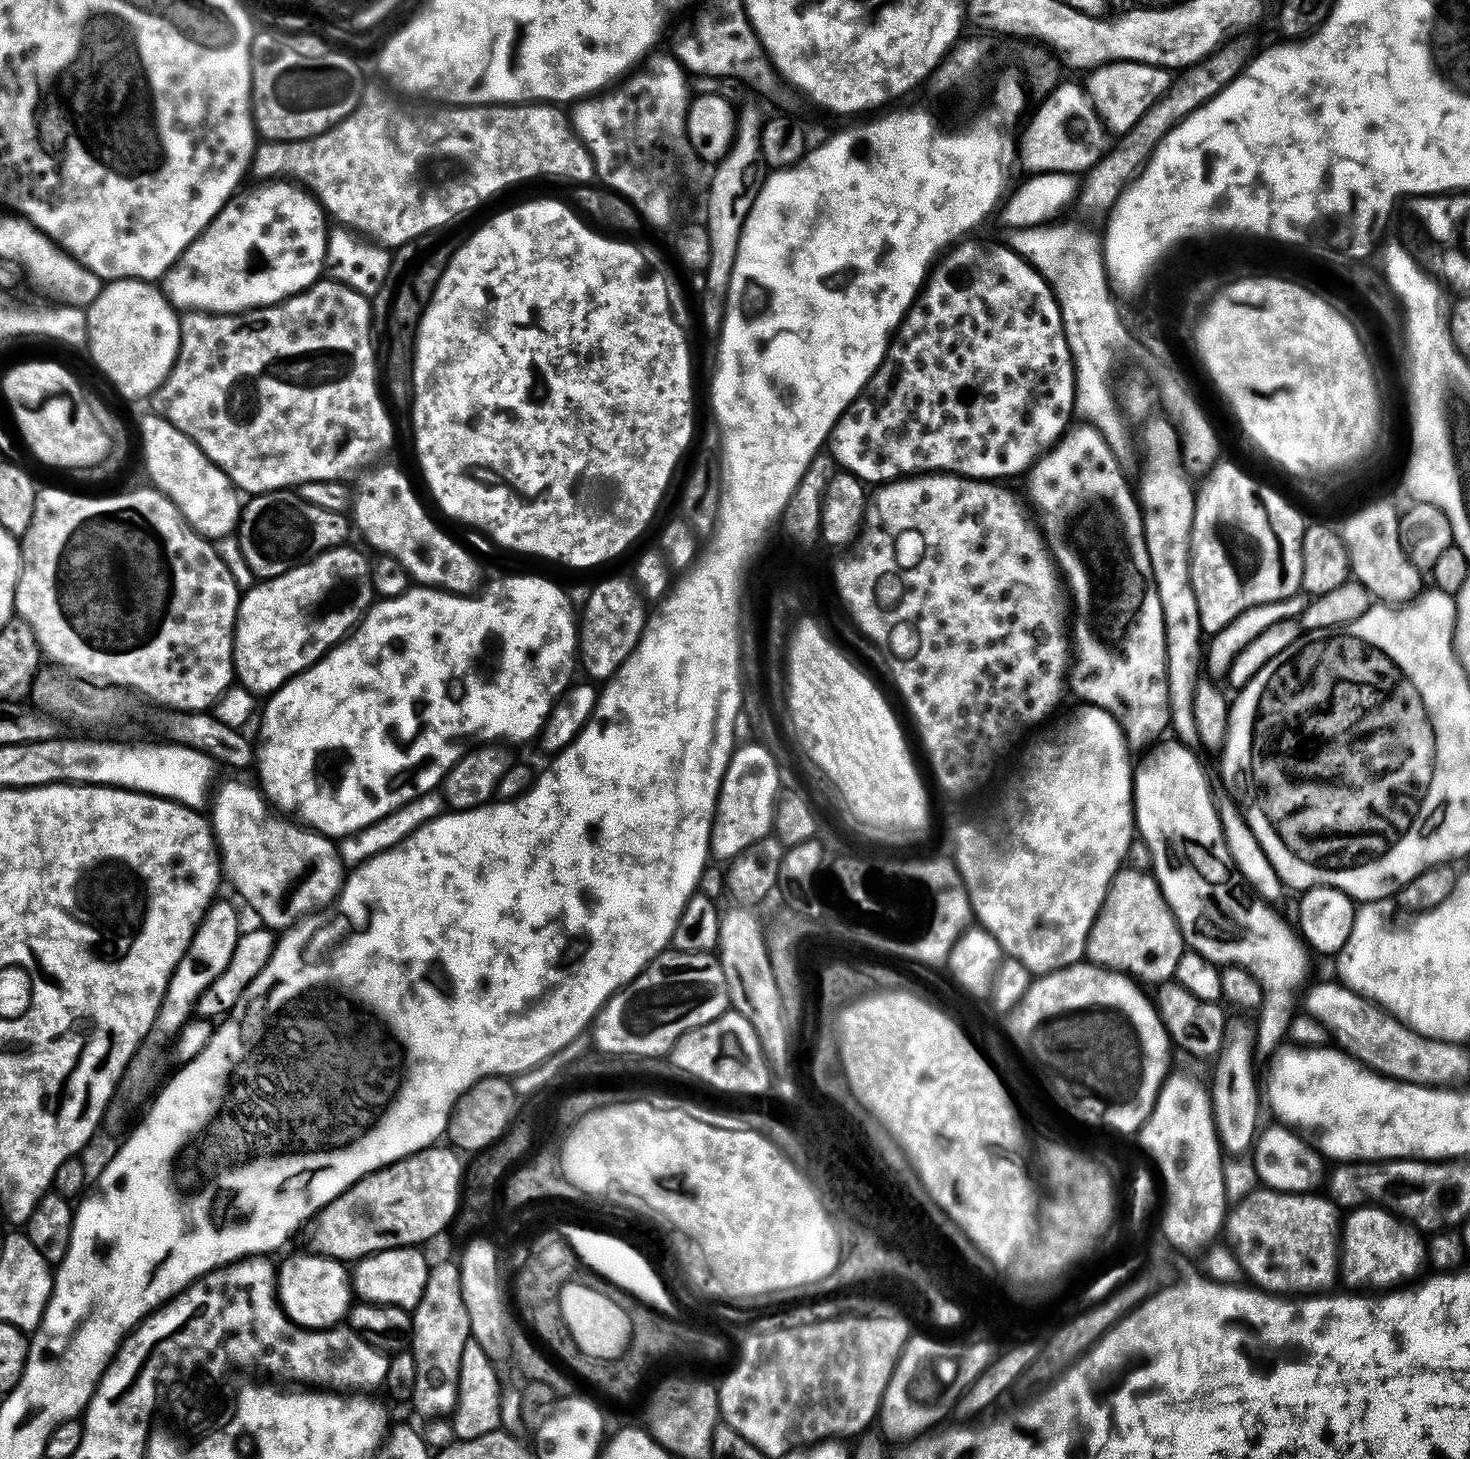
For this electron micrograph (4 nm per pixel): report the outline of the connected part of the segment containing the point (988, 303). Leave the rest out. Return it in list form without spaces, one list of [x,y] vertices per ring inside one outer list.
[[[960,244],[944,261],[937,263],[935,267],[931,269],[930,275],[912,308],[909,309],[907,315],[901,321],[898,328],[896,328],[894,335],[891,337],[888,350],[884,355],[884,360],[881,362],[881,366],[875,373],[873,373],[868,384],[865,385],[863,392],[847,409],[845,409],[839,421],[832,430],[831,436],[828,437],[828,443],[826,445],[827,451],[832,451],[832,456],[841,464],[843,471],[847,475],[855,477],[857,480],[863,482],[865,485],[870,486],[882,486],[887,482],[901,479],[902,474],[910,474],[915,470],[924,470],[929,464],[929,469],[943,470],[948,474],[955,474],[957,476],[966,476],[970,480],[991,480],[993,482],[1007,481],[1007,476],[1020,476],[1029,471],[1036,464],[1038,460],[1048,455],[1061,440],[1064,439],[1066,433],[1069,431],[1070,425],[1068,423],[1072,420],[1072,414],[1077,411],[1076,401],[1076,368],[1072,362],[1072,354],[1070,346],[1067,345],[1066,334],[1064,333],[1064,318],[1061,315],[1059,302],[1056,300],[1055,294],[1052,292],[1051,286],[1044,280],[1041,274],[1030,265],[1027,260],[1019,255],[1016,251],[1013,251],[1011,247],[1005,246],[1003,248],[1000,244]]]

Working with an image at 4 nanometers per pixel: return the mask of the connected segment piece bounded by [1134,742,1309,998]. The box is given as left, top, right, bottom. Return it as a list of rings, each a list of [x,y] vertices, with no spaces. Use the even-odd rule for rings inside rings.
[[[1160,742],[1155,745],[1147,753],[1148,756],[1144,761],[1137,763],[1134,768],[1134,811],[1136,814],[1136,828],[1138,829],[1138,836],[1144,839],[1146,847],[1152,851],[1152,864],[1154,869],[1154,875],[1158,883],[1160,883],[1160,889],[1162,894],[1166,898],[1168,905],[1172,907],[1172,913],[1176,915],[1176,920],[1180,923],[1180,933],[1184,935],[1185,945],[1191,951],[1199,953],[1200,956],[1206,958],[1212,964],[1217,966],[1235,966],[1243,968],[1249,973],[1261,985],[1262,988],[1270,990],[1270,994],[1276,998],[1285,998],[1293,994],[1299,993],[1299,988],[1303,986],[1308,980],[1308,952],[1305,941],[1298,935],[1297,929],[1287,924],[1278,913],[1275,912],[1273,905],[1268,902],[1255,902],[1251,904],[1246,896],[1247,891],[1241,886],[1241,888],[1232,884],[1229,879],[1229,874],[1232,874],[1236,869],[1236,863],[1234,858],[1230,854],[1230,850],[1226,846],[1226,838],[1224,837],[1224,831],[1220,825],[1220,815],[1216,810],[1216,803],[1214,801],[1214,791],[1208,786],[1208,778],[1204,774],[1204,768],[1200,765],[1200,760],[1196,757],[1197,753],[1193,749],[1187,748],[1184,744],[1179,742],[1171,742],[1172,744],[1164,744]]]

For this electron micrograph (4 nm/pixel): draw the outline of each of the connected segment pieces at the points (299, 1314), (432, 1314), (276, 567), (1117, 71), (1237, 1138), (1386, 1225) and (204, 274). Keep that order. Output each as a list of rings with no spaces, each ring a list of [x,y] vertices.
[[[307,1254],[308,1256],[292,1256],[278,1268],[278,1299],[284,1305],[284,1310],[288,1317],[301,1328],[311,1328],[313,1330],[327,1330],[337,1327],[340,1320],[349,1315],[354,1307],[354,1284],[350,1279],[343,1263],[338,1260],[327,1260],[324,1256]]]
[[[454,1262],[454,1264],[440,1264],[431,1269],[428,1274],[428,1281],[426,1282],[426,1290],[422,1294],[422,1302],[414,1310],[412,1318],[412,1338],[410,1341],[410,1351],[414,1359],[416,1359],[416,1384],[413,1386],[412,1399],[410,1401],[411,1407],[416,1407],[416,1412],[424,1420],[436,1420],[439,1416],[451,1417],[456,1411],[456,1403],[460,1397],[460,1371],[462,1370],[462,1354],[466,1350],[466,1346],[473,1339],[470,1315],[467,1313],[466,1304],[463,1302],[463,1278],[461,1276],[461,1265]]]
[[[296,490],[264,492],[243,505],[238,529],[240,556],[257,581],[278,578],[324,552],[333,552],[349,543],[348,535],[354,532],[349,517],[347,520],[342,513],[323,508],[298,493]]]
[[[1113,61],[1095,69],[1085,91],[1092,99],[1096,112],[1099,114],[1109,133],[1118,136],[1127,134],[1135,124],[1151,109],[1154,98],[1163,97],[1171,88],[1174,76],[1169,69],[1152,68],[1148,64],[1122,63]]]
[[[1240,1020],[1236,1028],[1232,1026],[1225,1031],[1223,1048],[1215,1061],[1216,1085],[1210,1088],[1212,1114],[1216,1118],[1216,1134],[1221,1145],[1232,1154],[1247,1153],[1258,1140],[1256,1127],[1260,1124],[1262,1092],[1256,1089],[1256,1068],[1252,1065],[1256,1056],[1252,1047],[1256,1049],[1257,1044],[1257,1029]]]
[[[1379,1206],[1360,1208],[1352,1217],[1342,1224],[1342,1276],[1352,1284],[1365,1284],[1368,1288],[1384,1288],[1380,1290],[1396,1290],[1407,1280],[1412,1280],[1426,1268],[1426,1240],[1415,1227],[1409,1226],[1399,1216]]]
[[[264,182],[260,185],[261,188],[252,188],[249,192],[244,190],[233,196],[228,205],[212,219],[212,225],[169,269],[162,281],[162,291],[173,308],[217,316],[235,316],[281,304],[288,297],[313,288],[325,275],[330,220],[324,205],[311,191],[303,192],[304,188],[296,182]]]

